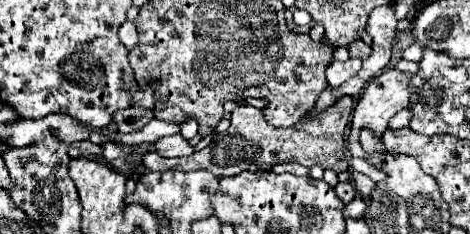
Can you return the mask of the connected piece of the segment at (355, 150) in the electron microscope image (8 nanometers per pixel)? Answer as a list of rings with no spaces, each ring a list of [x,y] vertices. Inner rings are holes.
[[[386,70],[384,74],[376,76],[362,92],[362,96],[358,98],[358,104],[354,108],[354,118],[352,118],[352,132],[350,132],[350,140],[348,140],[348,150],[354,158],[364,158],[370,164],[378,164],[380,160],[376,156],[366,156],[366,152],[362,152],[362,146],[358,144],[358,132],[360,128],[370,128],[374,130],[376,136],[382,136],[382,132],[388,128],[390,118],[394,118],[402,108],[408,108],[410,104],[410,80],[414,78],[414,74],[410,72],[402,72],[402,70]]]

